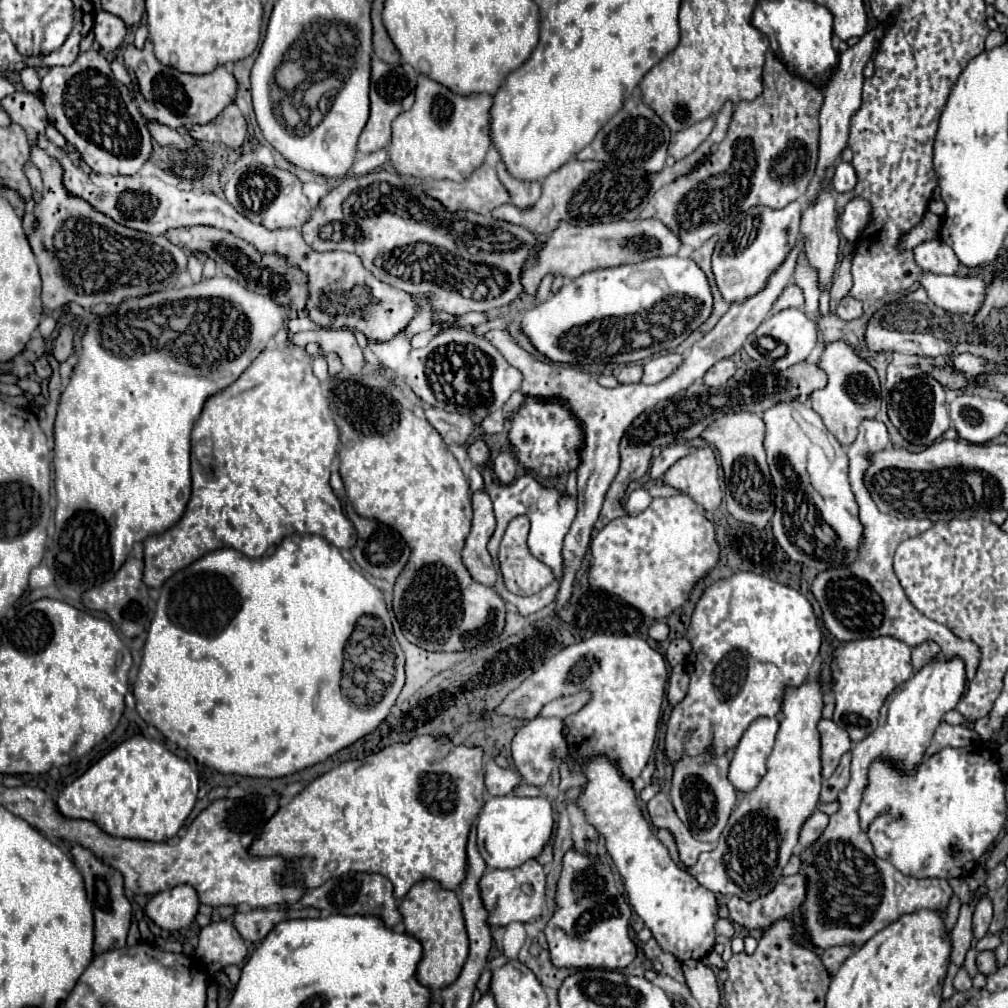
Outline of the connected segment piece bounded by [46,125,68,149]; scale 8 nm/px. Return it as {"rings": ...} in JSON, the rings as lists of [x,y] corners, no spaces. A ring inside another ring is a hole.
{"rings":[[[48,125],[48,127],[46,127],[46,137],[48,137],[54,145],[66,149],[66,143],[68,143],[68,141],[66,141],[66,137],[64,137],[64,135],[54,127],[54,125]]]}

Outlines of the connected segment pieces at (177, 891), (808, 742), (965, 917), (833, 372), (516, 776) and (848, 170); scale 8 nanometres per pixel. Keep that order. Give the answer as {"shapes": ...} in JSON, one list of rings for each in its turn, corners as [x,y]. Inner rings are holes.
{"shapes":[[[[178,885],[170,891],[156,893],[148,905],[146,915],[164,931],[180,931],[190,927],[198,915],[200,901],[192,885]]],[[[802,683],[796,689],[788,689],[782,711],[784,721],[780,723],[774,751],[768,757],[766,775],[734,807],[716,847],[702,853],[698,863],[688,869],[700,885],[716,895],[740,897],[742,901],[764,897],[782,879],[782,869],[794,853],[800,829],[818,807],[822,781],[820,735],[816,729],[822,717],[820,683]]],[[[980,885],[976,889],[974,895],[970,895],[970,901],[964,903],[960,907],[960,915],[958,915],[958,921],[952,929],[952,963],[956,967],[962,967],[964,965],[964,957],[972,945],[972,913],[974,913],[974,905],[976,901],[980,901],[980,897],[986,897],[988,889],[986,885]]],[[[844,341],[828,343],[818,365],[828,375],[828,385],[824,389],[816,389],[816,393],[812,393],[812,397],[810,397],[812,409],[822,417],[828,431],[842,445],[850,445],[856,439],[860,421],[866,417],[876,417],[876,413],[880,411],[878,373],[866,359],[858,357],[856,351]]],[[[488,763],[486,767],[486,789],[490,795],[508,795],[522,783],[520,773],[512,769],[500,769],[496,763]]],[[[840,161],[840,163],[836,165],[834,177],[832,177],[832,187],[834,187],[834,191],[844,193],[844,191],[854,189],[854,185],[856,185],[856,171],[854,171],[854,167],[852,167],[850,163],[846,163],[846,161]]]]}

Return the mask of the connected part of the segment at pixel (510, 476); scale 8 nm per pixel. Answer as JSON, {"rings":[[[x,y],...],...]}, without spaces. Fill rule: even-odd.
{"rings":[[[500,453],[500,455],[494,459],[494,477],[496,477],[502,485],[508,485],[508,483],[514,481],[516,469],[518,469],[518,463],[516,463],[516,459],[514,459],[512,453]]]}

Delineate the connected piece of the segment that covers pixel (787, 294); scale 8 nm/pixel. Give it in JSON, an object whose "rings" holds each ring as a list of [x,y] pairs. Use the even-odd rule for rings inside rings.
{"rings":[[[792,283],[792,287],[786,287],[784,293],[778,297],[778,301],[774,303],[774,311],[782,311],[786,307],[802,307],[804,305],[804,293],[800,293],[800,287],[796,287]]]}

